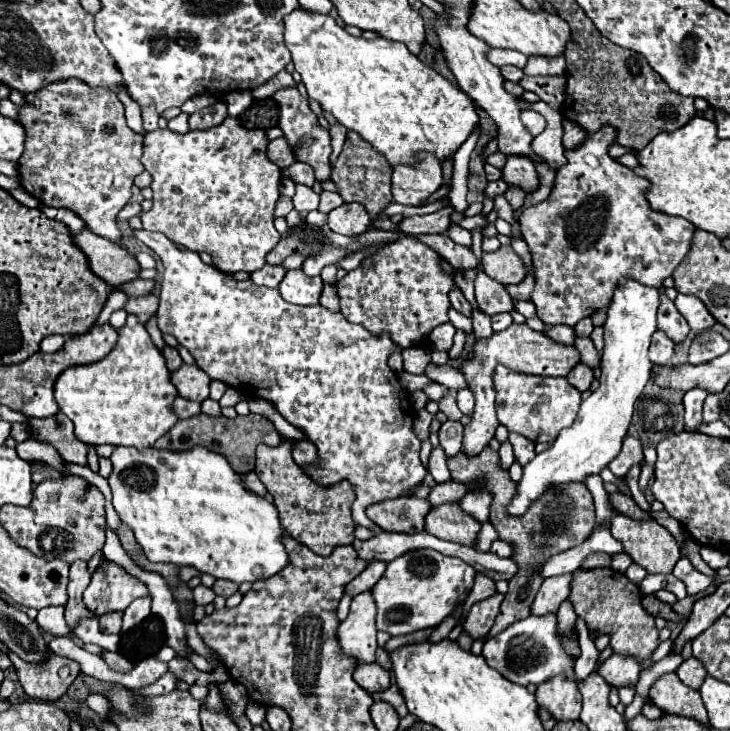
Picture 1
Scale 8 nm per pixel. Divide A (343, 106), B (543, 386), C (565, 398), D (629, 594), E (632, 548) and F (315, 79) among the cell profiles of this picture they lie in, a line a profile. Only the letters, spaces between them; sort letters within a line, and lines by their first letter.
A F
B C
D
E

